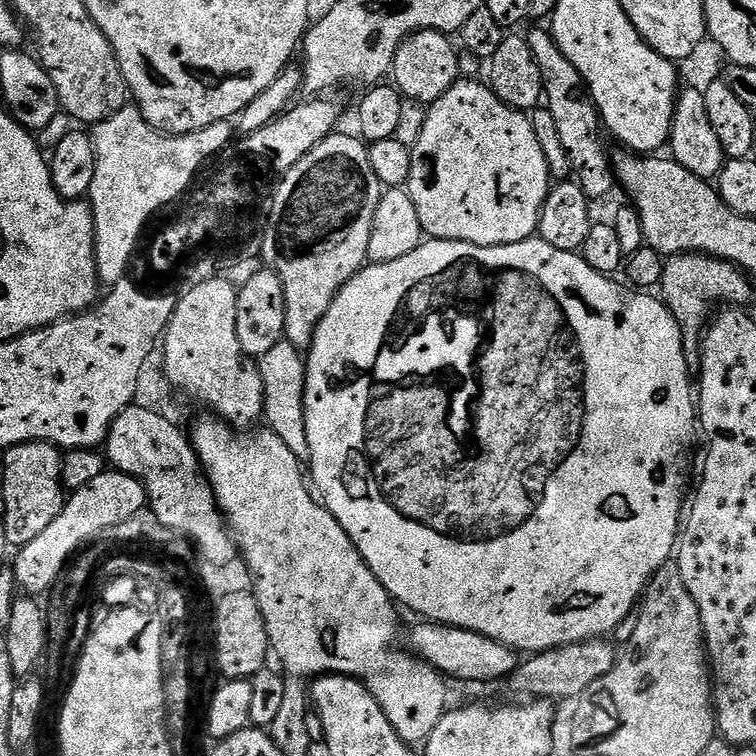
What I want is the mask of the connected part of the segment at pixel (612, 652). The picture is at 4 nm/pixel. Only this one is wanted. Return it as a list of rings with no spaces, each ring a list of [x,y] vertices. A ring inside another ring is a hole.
[[[604,638],[595,640],[583,640],[577,644],[567,644],[561,648],[552,648],[548,652],[538,652],[527,657],[522,666],[517,667],[510,677],[510,685],[516,692],[528,691],[532,698],[551,698],[553,701],[571,701],[578,698],[598,678],[610,674],[610,670],[616,664],[617,649]]]

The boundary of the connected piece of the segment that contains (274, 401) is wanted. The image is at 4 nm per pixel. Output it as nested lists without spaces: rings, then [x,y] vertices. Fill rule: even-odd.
[[[281,342],[270,350],[270,354],[259,357],[258,367],[260,377],[264,383],[264,414],[263,419],[268,420],[267,427],[294,454],[301,462],[308,460],[308,443],[306,442],[306,418],[304,417],[304,365],[305,357],[301,349],[294,347],[293,344]]]

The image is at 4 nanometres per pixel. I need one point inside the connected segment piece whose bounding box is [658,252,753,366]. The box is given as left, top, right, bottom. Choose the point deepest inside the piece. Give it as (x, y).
(692, 283)

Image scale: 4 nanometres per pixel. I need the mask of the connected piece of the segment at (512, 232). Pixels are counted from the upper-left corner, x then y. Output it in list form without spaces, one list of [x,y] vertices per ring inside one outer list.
[[[460,78],[440,98],[427,105],[422,134],[418,134],[418,142],[411,149],[412,165],[410,166],[410,178],[406,185],[410,198],[414,202],[414,210],[418,210],[418,222],[422,222],[425,237],[433,240],[470,242],[483,248],[493,248],[531,240],[537,235],[542,206],[548,197],[550,179],[548,180],[548,156],[544,153],[543,146],[540,145],[540,136],[536,133],[535,126],[527,118],[529,117],[523,111],[511,108],[506,102],[500,100],[487,83],[479,84],[476,80],[465,80],[465,78]]]

